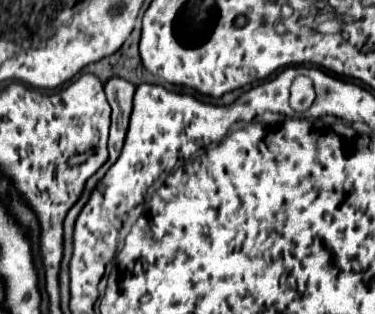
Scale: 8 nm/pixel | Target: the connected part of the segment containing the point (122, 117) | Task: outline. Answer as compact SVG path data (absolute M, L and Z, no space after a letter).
M111 77L105 83L105 93L107 93L107 101L113 109L111 135L109 135L109 159L93 177L103 177L103 173L117 161L117 157L121 153L125 135L127 135L127 129L129 129L129 117L131 117L131 109L133 109L135 85L121 79L121 77Z

